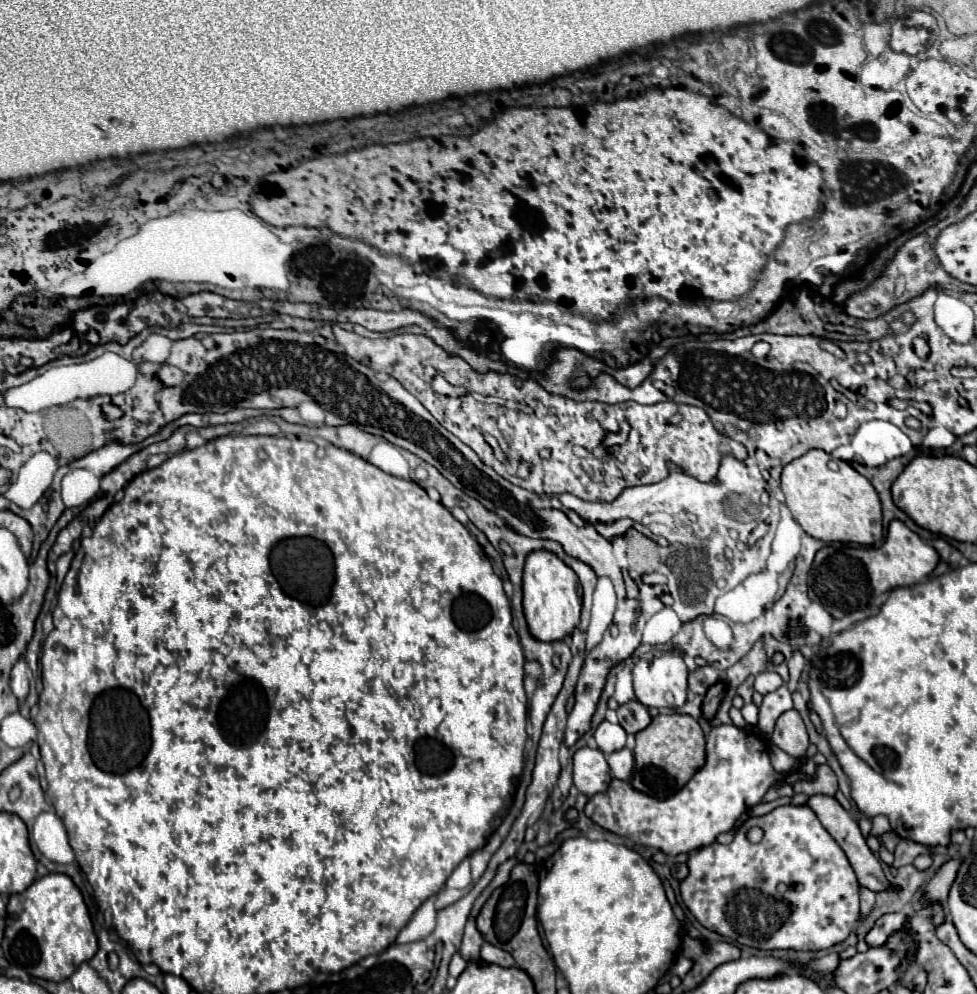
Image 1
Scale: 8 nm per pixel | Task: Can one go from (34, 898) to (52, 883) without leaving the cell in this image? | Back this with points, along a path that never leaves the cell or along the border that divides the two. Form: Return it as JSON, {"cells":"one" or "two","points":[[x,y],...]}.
{"cells":"one","points":[[36,896]]}

